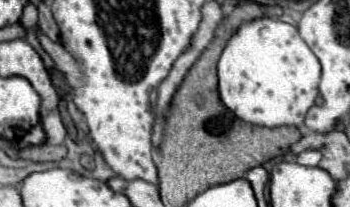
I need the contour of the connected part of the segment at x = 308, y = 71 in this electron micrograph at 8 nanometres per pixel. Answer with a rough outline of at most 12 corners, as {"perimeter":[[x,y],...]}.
{"perimeter":[[243,23],[219,95],[243,121],[301,125],[321,65],[297,27]]}

